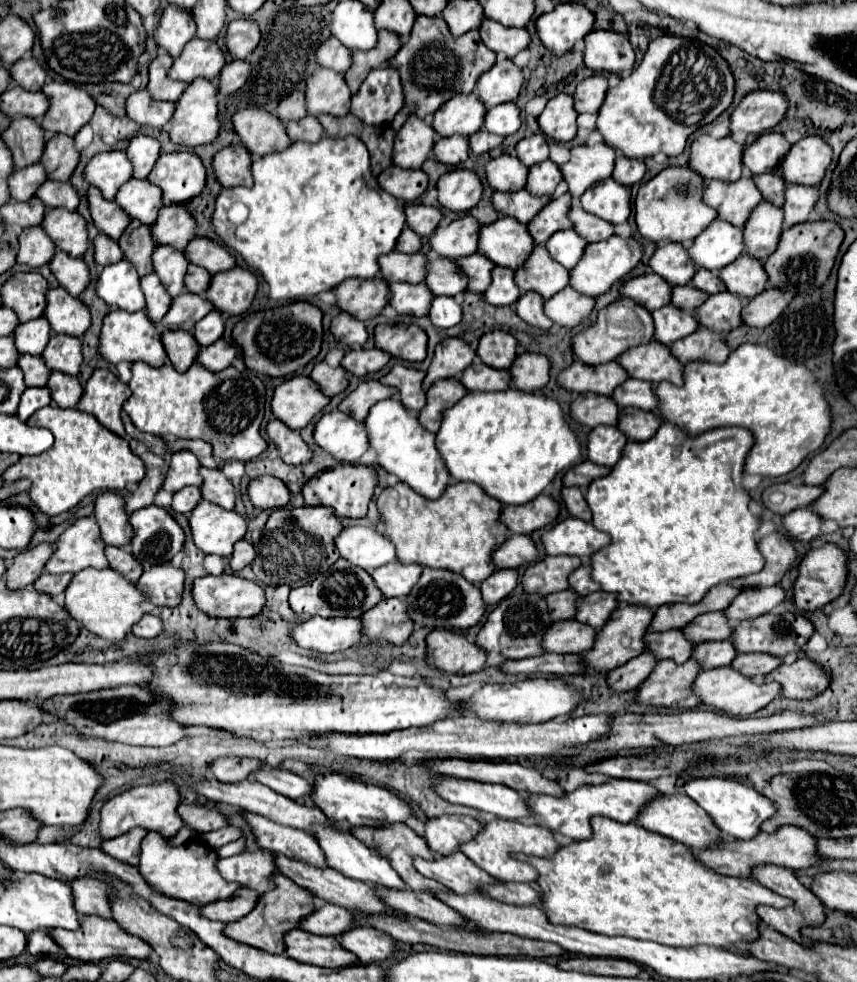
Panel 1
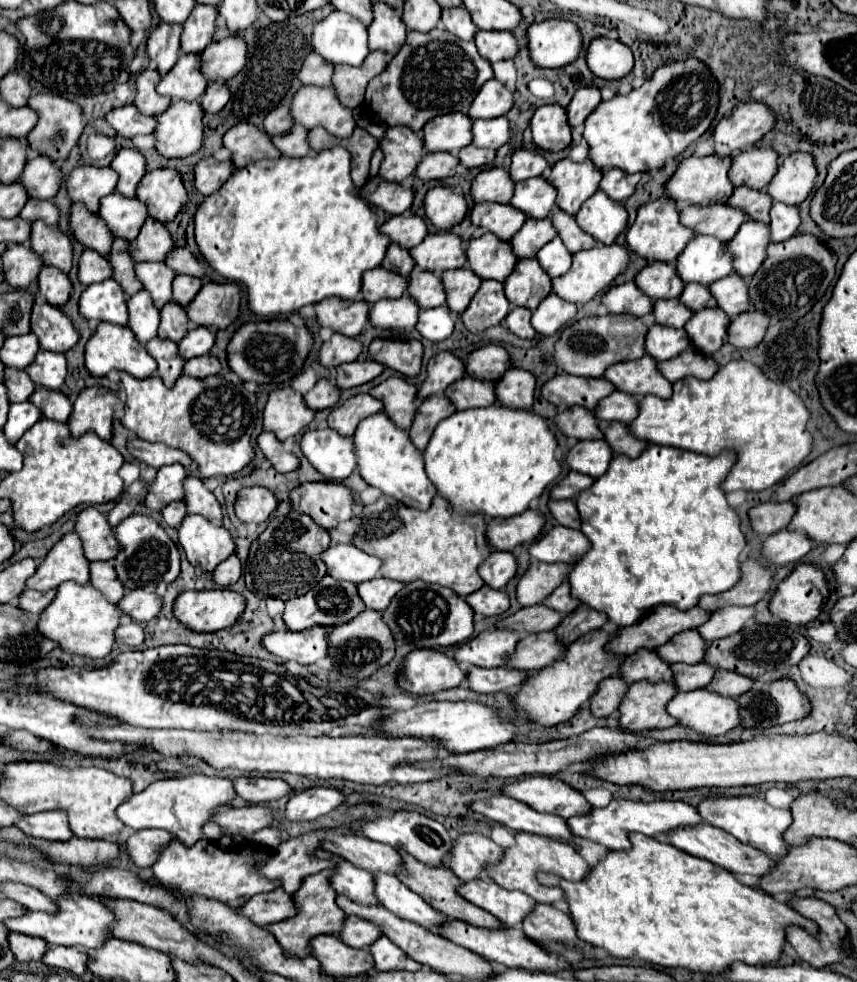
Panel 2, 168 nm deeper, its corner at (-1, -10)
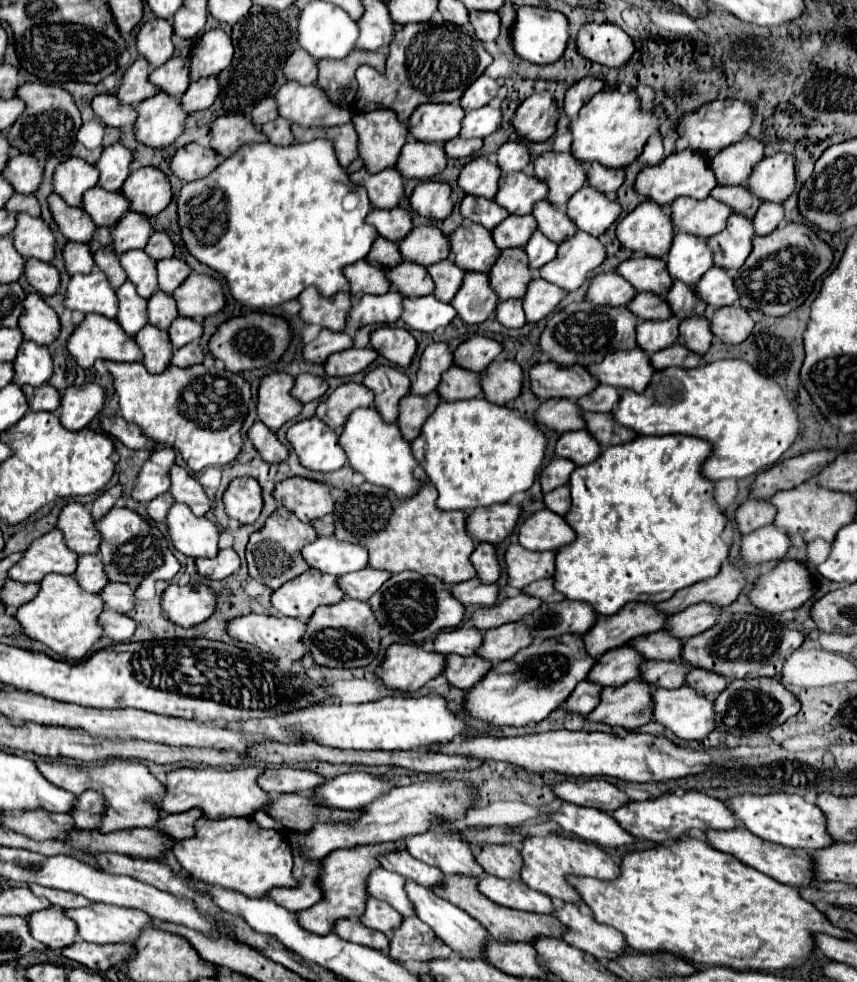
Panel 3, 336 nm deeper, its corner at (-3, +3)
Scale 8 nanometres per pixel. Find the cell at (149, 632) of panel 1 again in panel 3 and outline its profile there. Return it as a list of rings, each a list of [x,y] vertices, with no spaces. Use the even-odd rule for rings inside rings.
[[[107,609],[99,615],[97,621],[103,627],[103,635],[109,637],[115,643],[129,641],[133,631],[135,631],[135,627],[137,627],[133,623],[133,619],[129,619],[127,615],[121,615],[121,613],[115,613],[115,611],[107,611]]]

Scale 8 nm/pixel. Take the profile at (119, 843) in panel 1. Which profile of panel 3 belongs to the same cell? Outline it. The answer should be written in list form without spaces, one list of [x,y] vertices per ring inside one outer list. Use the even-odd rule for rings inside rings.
[[[197,807],[197,809],[191,809],[191,811],[185,811],[185,813],[175,813],[175,815],[163,815],[161,821],[159,821],[159,827],[163,831],[167,831],[175,841],[181,841],[181,839],[189,839],[193,833],[195,833],[195,821],[203,815],[203,811]]]

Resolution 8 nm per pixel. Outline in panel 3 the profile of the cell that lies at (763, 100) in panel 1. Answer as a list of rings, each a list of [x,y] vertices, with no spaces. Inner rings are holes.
[[[737,99],[711,101],[711,103],[701,105],[695,111],[685,113],[677,123],[677,133],[679,133],[679,137],[689,141],[689,149],[699,151],[701,155],[709,155],[709,153],[717,153],[717,151],[729,147],[731,143],[741,141],[747,135],[751,121],[753,121],[753,111],[747,103],[737,101]]]

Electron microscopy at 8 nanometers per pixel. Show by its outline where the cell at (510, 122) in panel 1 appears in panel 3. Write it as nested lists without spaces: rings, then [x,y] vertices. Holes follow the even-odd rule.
[[[485,105],[481,109],[473,109],[465,113],[465,119],[461,121],[461,137],[471,139],[471,137],[479,137],[485,139],[487,135],[495,133],[501,125],[501,109],[495,109],[491,105]]]

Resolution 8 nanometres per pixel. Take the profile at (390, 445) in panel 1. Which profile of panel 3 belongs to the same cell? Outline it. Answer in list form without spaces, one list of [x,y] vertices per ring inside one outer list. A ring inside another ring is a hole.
[[[375,407],[355,409],[349,415],[347,423],[343,425],[343,433],[339,435],[339,445],[343,447],[353,471],[361,473],[365,477],[365,481],[369,481],[371,485],[379,485],[379,487],[395,491],[395,495],[401,501],[415,495],[421,483],[427,483],[425,471],[421,471],[421,467],[417,467],[417,461],[409,453],[409,443],[405,439],[401,439],[397,425],[385,423],[377,415]]]

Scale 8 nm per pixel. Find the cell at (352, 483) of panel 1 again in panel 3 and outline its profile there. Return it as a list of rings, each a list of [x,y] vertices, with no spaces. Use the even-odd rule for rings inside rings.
[[[293,477],[281,481],[273,489],[273,497],[303,523],[315,521],[333,511],[333,497],[329,493],[329,487],[311,479]]]

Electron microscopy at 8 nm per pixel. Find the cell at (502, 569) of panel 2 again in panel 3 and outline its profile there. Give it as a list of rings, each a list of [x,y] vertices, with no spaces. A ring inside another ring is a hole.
[[[479,543],[475,547],[475,551],[471,553],[471,563],[473,563],[473,567],[477,571],[477,579],[481,579],[481,583],[495,583],[501,575],[495,547],[489,543]]]

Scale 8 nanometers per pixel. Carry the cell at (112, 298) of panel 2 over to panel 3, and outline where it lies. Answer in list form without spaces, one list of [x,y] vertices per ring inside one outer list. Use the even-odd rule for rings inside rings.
[[[101,271],[73,275],[65,291],[65,307],[81,313],[97,313],[109,319],[117,315],[117,295]]]

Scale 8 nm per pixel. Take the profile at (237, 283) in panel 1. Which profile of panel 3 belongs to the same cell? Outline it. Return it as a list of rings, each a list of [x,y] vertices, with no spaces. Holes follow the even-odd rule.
[[[191,273],[175,291],[173,299],[181,317],[203,321],[207,315],[217,313],[225,305],[221,283],[209,275]]]

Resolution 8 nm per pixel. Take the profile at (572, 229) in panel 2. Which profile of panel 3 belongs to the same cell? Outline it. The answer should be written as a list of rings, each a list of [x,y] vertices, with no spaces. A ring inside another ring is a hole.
[[[545,199],[535,203],[533,217],[537,221],[537,231],[541,231],[547,239],[555,243],[565,241],[569,235],[577,231],[577,227],[573,227],[573,221],[567,219],[565,213],[559,213],[557,209],[553,209],[553,205]]]

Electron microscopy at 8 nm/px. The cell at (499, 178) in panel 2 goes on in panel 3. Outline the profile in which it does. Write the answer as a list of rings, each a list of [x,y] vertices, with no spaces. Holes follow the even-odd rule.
[[[477,157],[461,169],[457,183],[469,195],[493,199],[499,189],[499,177],[501,177],[501,171],[497,171],[495,163],[489,163],[483,157]]]

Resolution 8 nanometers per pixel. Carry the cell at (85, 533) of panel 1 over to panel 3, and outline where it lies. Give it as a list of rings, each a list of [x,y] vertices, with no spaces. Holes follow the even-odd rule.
[[[53,529],[35,539],[23,553],[21,561],[9,569],[9,579],[19,583],[39,583],[47,573],[73,575],[77,567],[77,555],[63,543],[61,531]]]

